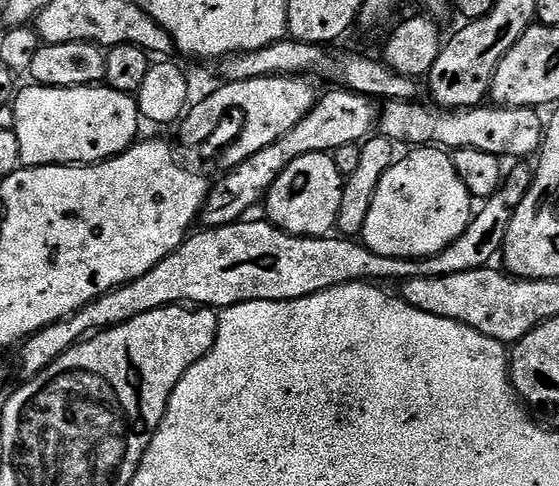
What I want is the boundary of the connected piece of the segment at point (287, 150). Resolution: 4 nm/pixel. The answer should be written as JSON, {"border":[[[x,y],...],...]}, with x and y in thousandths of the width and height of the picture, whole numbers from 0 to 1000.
{"border":[[[589,183],[583,195],[576,193],[569,202],[553,237],[542,241],[535,257],[528,257],[528,265],[521,265],[504,286],[456,315],[442,331],[435,331],[422,348],[404,350],[403,362],[376,383],[367,424],[356,444],[358,465],[379,471],[436,453],[444,444],[438,440],[458,418],[462,424],[472,412],[481,383],[499,364],[499,356],[506,356],[515,335],[549,315],[592,315],[612,298],[644,296],[669,276],[676,253],[676,214],[660,198],[615,183]]]}

